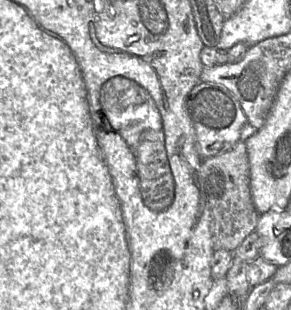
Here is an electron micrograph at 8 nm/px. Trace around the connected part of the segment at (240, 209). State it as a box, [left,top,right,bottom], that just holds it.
[199,140,259,253]

